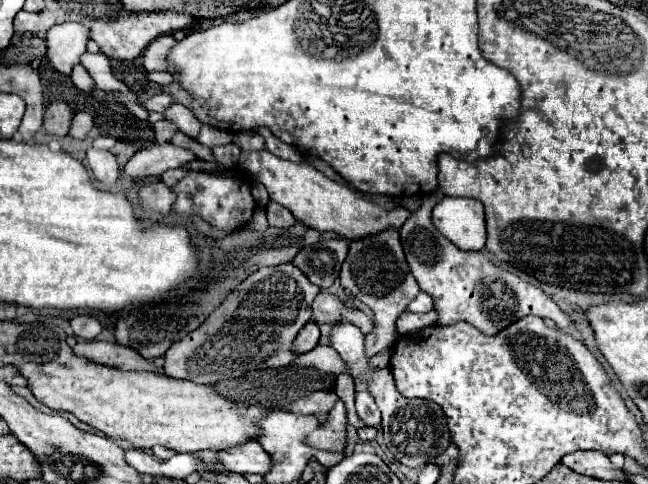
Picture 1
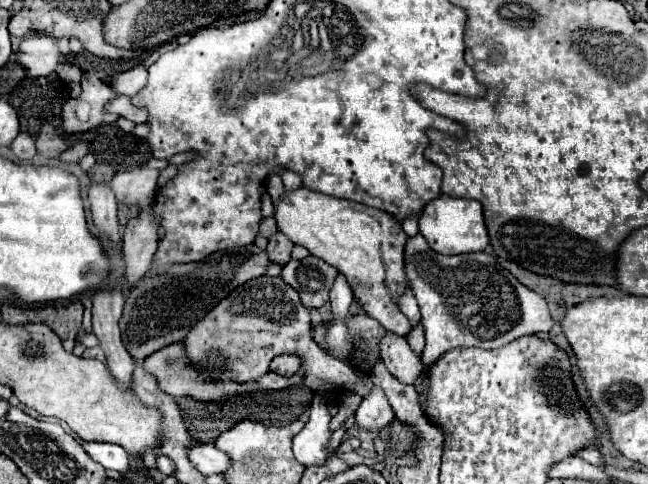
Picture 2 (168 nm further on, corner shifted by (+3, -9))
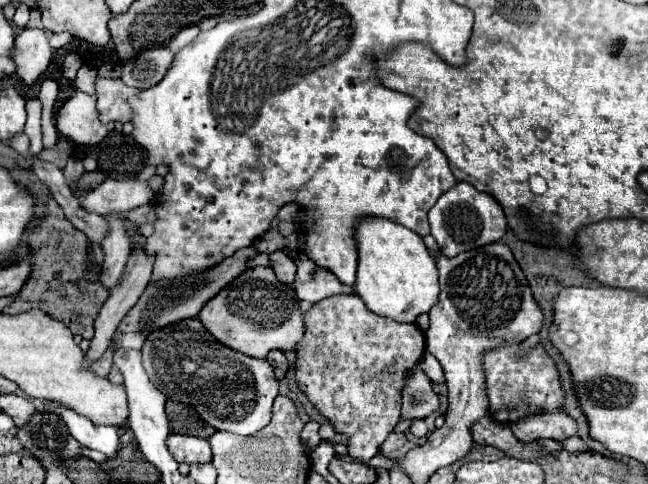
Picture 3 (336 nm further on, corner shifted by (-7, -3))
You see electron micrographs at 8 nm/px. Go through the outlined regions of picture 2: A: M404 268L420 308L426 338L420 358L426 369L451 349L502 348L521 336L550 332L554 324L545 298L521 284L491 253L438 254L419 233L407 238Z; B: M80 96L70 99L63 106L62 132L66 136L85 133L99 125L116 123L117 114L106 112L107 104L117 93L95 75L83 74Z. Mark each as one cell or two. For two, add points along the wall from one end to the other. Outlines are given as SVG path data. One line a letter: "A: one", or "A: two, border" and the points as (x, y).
A: one
B: one

